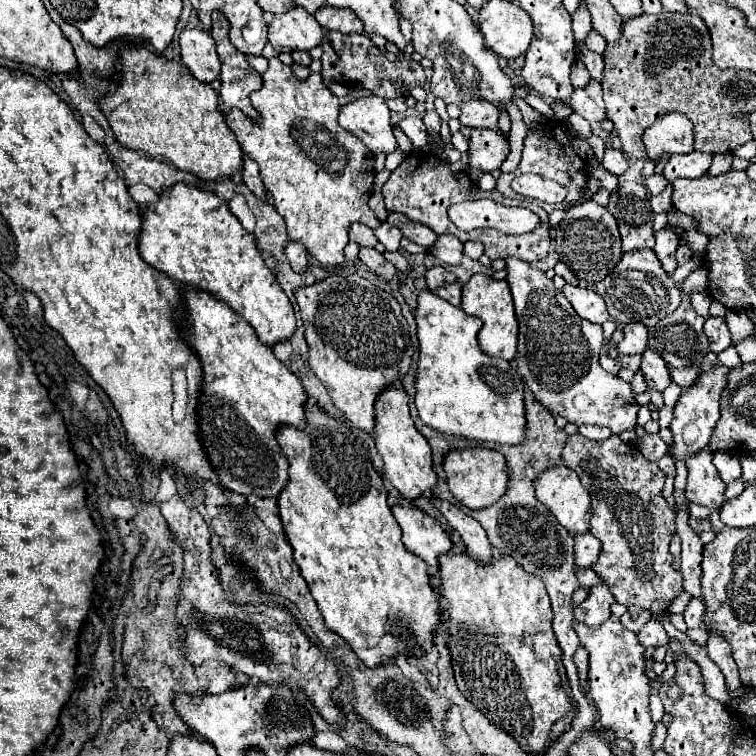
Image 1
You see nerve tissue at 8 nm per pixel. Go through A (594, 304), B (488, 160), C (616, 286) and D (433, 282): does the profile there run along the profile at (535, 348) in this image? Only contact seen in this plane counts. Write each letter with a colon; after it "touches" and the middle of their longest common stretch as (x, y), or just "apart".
A: touches (576, 311)
B: apart
C: apart
D: apart

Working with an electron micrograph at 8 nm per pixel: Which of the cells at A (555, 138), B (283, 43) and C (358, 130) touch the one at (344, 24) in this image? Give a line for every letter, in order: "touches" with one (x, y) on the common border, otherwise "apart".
A: apart
B: touches (318, 23)
C: apart

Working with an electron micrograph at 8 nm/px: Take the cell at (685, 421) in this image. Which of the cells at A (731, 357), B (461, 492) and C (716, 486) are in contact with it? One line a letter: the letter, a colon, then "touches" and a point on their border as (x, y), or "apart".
A: touches (725, 364)
B: apart
C: touches (695, 452)

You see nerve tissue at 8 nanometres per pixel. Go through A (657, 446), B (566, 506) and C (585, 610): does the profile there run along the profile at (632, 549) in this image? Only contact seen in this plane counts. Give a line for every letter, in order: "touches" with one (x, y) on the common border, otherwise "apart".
A: touches (643, 454)
B: touches (586, 490)
C: touches (610, 591)

